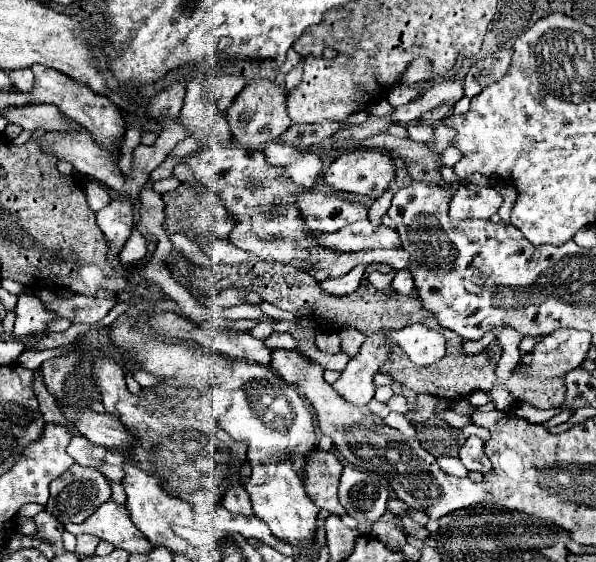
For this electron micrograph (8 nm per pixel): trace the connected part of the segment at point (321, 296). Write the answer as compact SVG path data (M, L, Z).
M172 257L166 259L166 267L172 275L172 279L176 279L182 287L186 289L196 289L196 291L206 291L210 295L220 293L224 289L246 289L246 291L254 291L262 297L262 301L272 303L284 311L290 311L294 317L306 317L310 313L304 313L304 305L312 309L312 315L324 317L328 319L332 329L340 329L340 319L342 319L342 327L354 327L364 335L374 335L374 333L386 333L386 331L396 331L400 327L412 325L412 323L422 323L426 327L438 327L438 321L434 319L432 313L424 311L420 301L410 295L386 295L380 293L372 283L368 280L368 274L378 270L381 273L387 273L392 268L389 264L371 264L366 268L364 281L366 285L358 287L356 291L352 291L350 295L330 295L326 293L314 277L310 277L308 273L294 269L290 265L282 265L282 263L262 263L262 261L248 261L248 263L238 263L238 265L226 265L226 263L218 263L218 265L210 265L210 267L202 267L202 265L194 265L190 267L190 279L178 279L178 271L174 271L174 263L170 263Z

